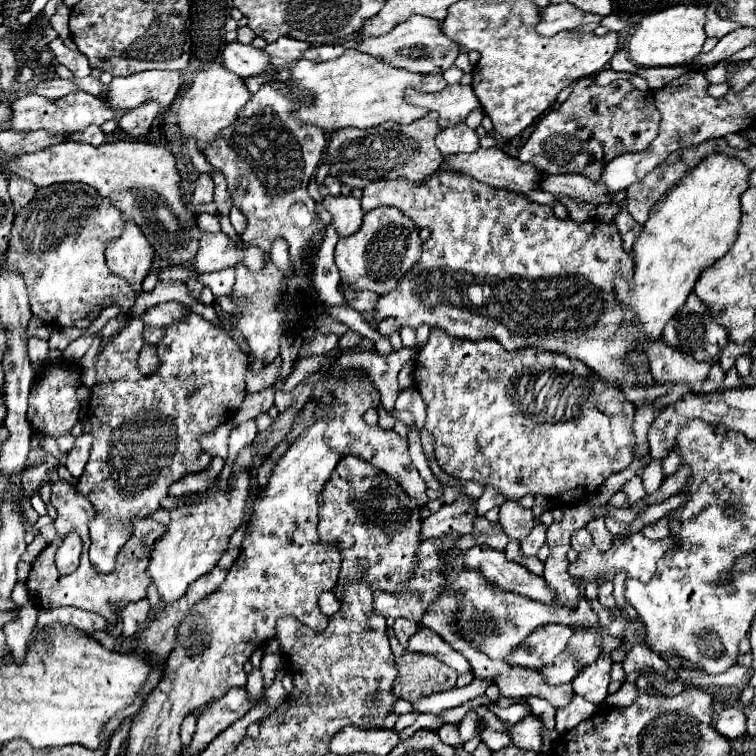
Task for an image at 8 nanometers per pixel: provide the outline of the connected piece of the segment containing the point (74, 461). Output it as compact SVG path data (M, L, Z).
M81 434L77 440L75 440L75 446L73 450L67 454L65 458L65 468L71 472L73 478L79 478L85 470L85 464L89 460L89 452L91 452L91 442L93 442L93 436L91 434Z

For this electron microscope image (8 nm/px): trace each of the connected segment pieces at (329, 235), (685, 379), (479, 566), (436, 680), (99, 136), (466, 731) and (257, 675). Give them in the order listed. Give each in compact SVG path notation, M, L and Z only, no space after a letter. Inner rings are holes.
M329 224L327 232L325 232L325 240L323 240L319 252L315 254L315 260L313 260L313 274L311 274L313 286L319 294L319 300L327 308L347 306L343 294L339 292L339 272L337 272L337 266L333 262L333 250L335 250L337 240L339 240L339 236L335 232L335 226Z
M661 340L645 342L643 350L649 356L651 374L655 384L675 384L675 386L701 386L709 378L711 364L695 362L689 354L669 348Z
M487 546L469 548L463 556L463 562L471 570L479 570L485 580L503 588L505 592L515 592L543 604L553 602L553 590L541 576L531 574L525 566L505 560L505 554Z
M405 652L397 660L399 676L397 684L401 692L395 692L399 698L415 702L419 698L431 696L435 692L445 692L455 686L457 672L447 664L439 662L435 656Z
M91 125L84 130L83 134L80 132L72 133L68 137L68 141L88 143L98 147L106 141L106 136L100 127Z
M469 710L469 712L465 714L465 718L461 720L461 724L459 724L459 734L461 734L463 742L467 742L469 738L473 738L473 734L475 734L475 724L473 724L473 722L477 722L475 710Z
M253 670L253 672L247 676L245 690L247 690L247 696L249 696L249 698L257 698L257 696L263 694L263 678L261 678L261 672L259 672L259 670Z

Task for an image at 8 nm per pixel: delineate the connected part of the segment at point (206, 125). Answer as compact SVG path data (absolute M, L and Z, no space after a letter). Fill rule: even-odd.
M211 64L207 70L201 70L195 76L195 80L193 80L191 88L187 90L187 94L183 96L179 112L177 112L177 118L179 118L177 126L179 126L183 142L193 138L197 142L197 146L209 144L211 140L215 140L215 136L219 136L219 132L223 128L231 126L237 112L247 104L249 98L251 98L251 94L245 88L243 78L235 76L225 66Z

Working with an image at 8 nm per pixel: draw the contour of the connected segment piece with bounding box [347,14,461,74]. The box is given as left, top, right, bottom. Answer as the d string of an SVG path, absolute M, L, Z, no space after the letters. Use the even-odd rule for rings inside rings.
M411 16L403 24L395 26L391 32L383 36L369 36L363 40L351 40L347 44L349 48L355 48L363 54L371 54L373 58L383 60L385 64L391 64L393 68L403 68L407 72L415 74L431 74L431 72L445 72L453 66L455 58L459 56L459 44L453 40L447 40L443 32L439 30L439 22L427 18L427 16Z

